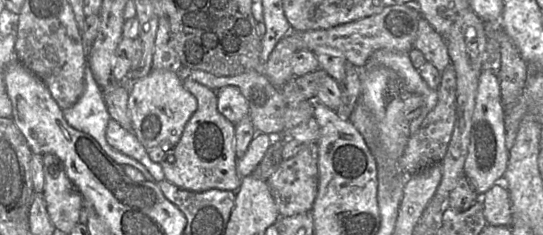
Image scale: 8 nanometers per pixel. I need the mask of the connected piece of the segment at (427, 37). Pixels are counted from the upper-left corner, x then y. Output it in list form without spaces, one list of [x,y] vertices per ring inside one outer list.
[[[421,17],[418,24],[414,48],[420,50],[426,61],[440,73],[450,64],[445,38],[424,17]]]

